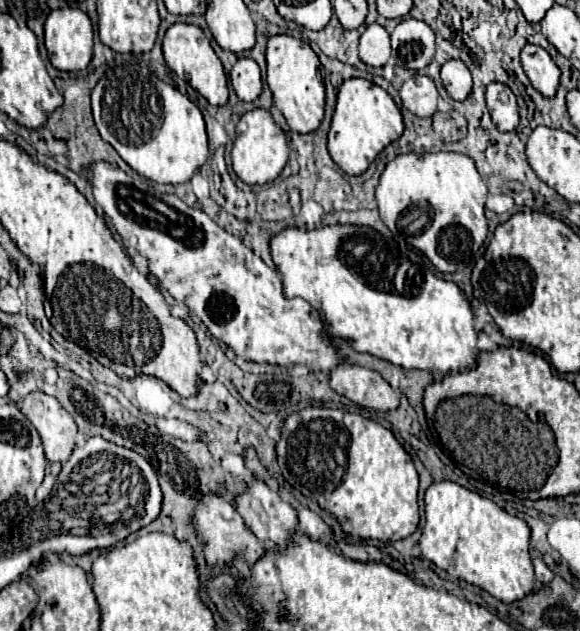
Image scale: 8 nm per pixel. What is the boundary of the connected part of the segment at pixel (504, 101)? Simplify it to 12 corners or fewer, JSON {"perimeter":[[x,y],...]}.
{"perimeter":[[492,81],[486,101],[500,131],[518,127],[518,105],[508,85]]}

